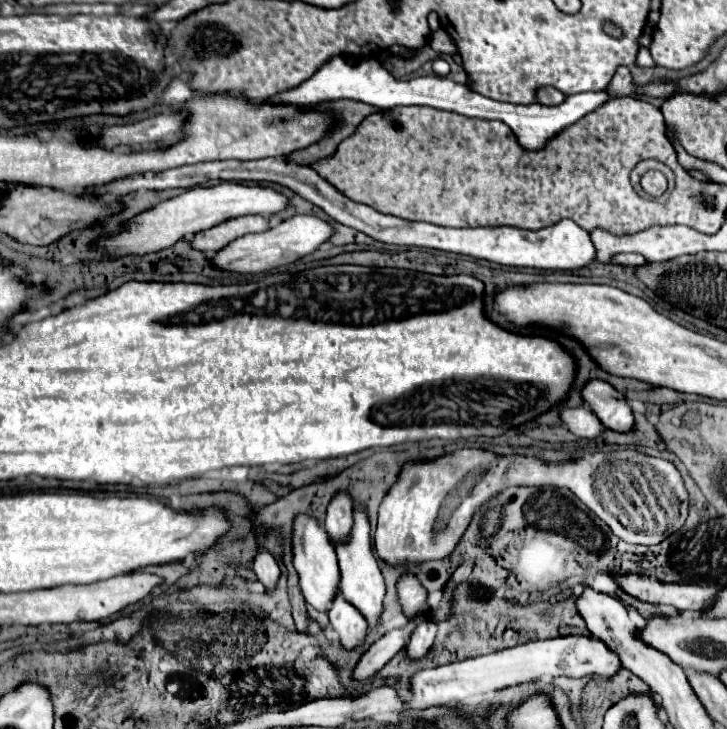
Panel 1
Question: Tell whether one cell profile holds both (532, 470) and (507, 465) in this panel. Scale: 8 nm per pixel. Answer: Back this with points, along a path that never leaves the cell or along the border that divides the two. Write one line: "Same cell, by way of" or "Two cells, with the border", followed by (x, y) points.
Same cell, by way of (520, 468)

